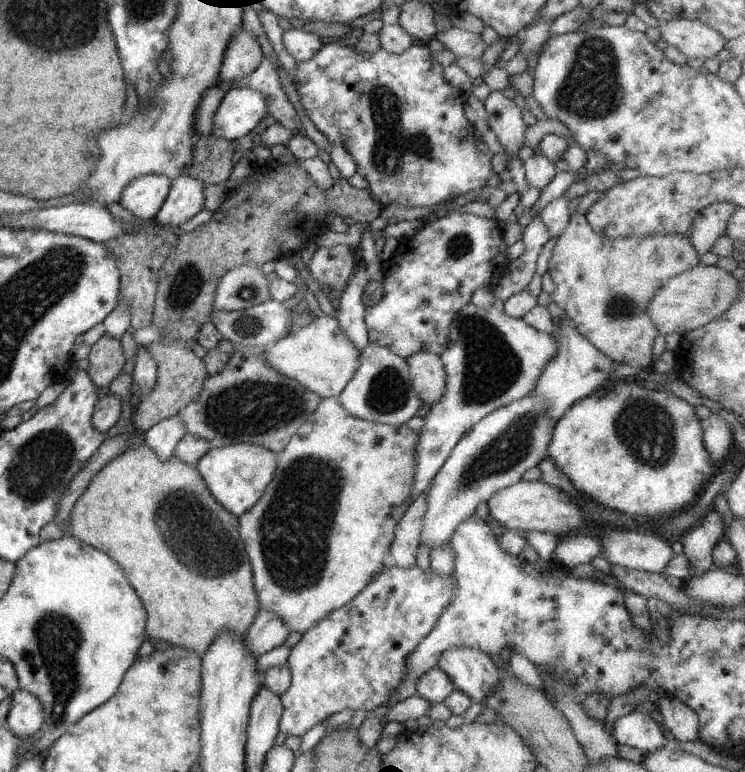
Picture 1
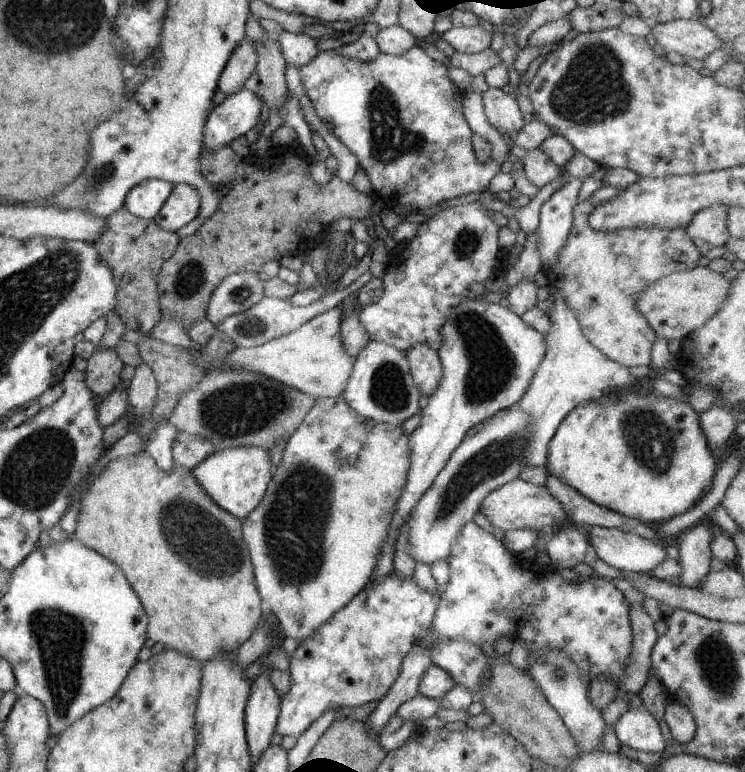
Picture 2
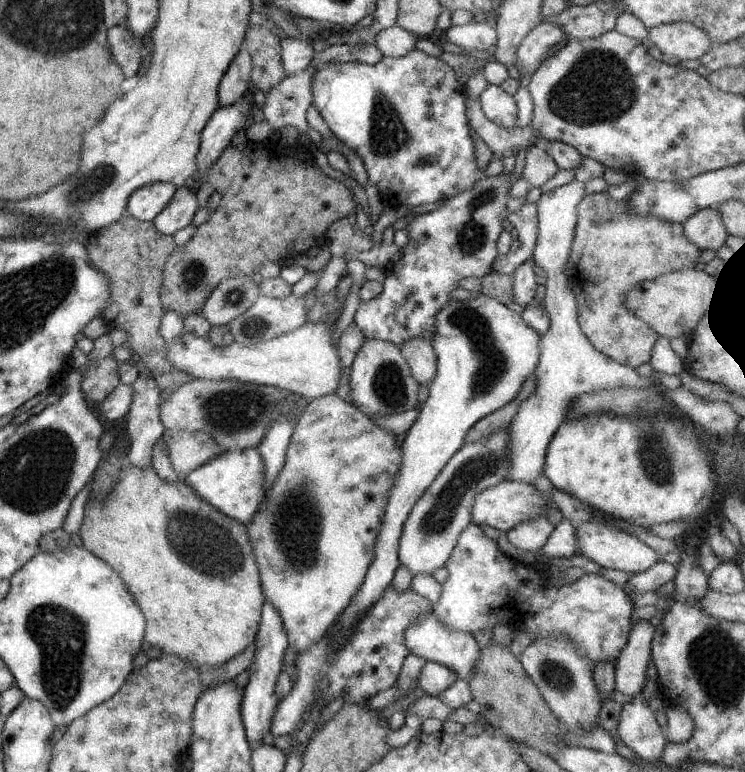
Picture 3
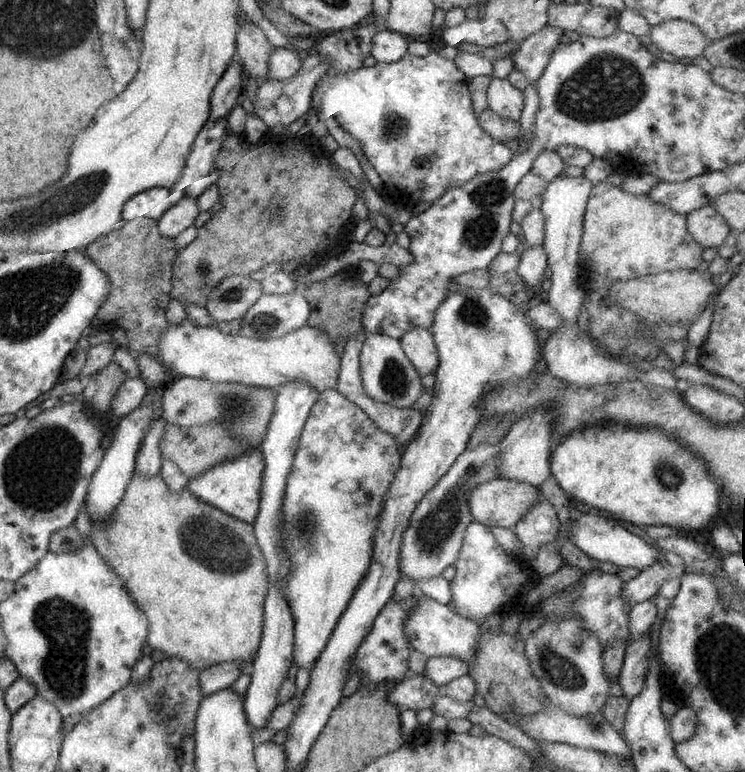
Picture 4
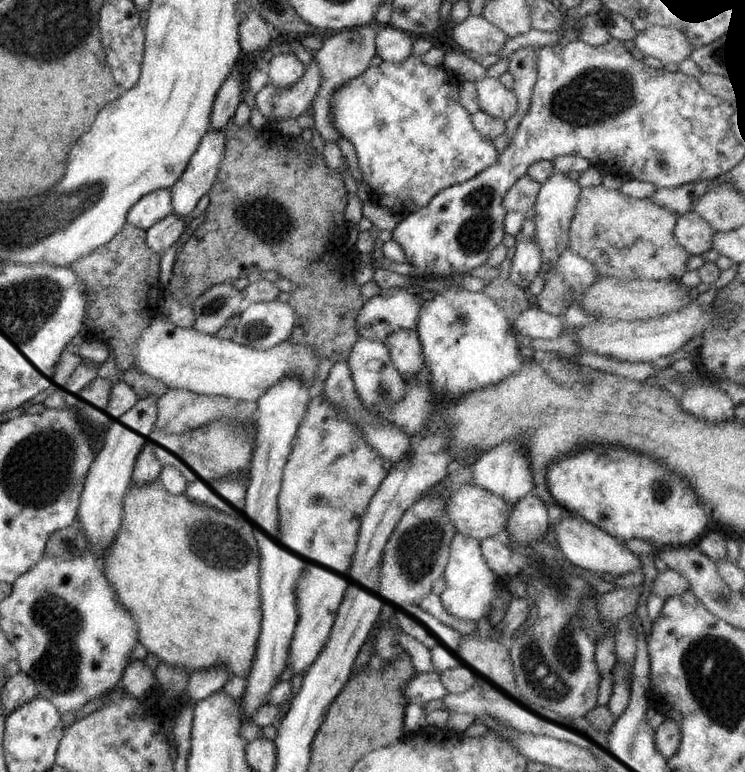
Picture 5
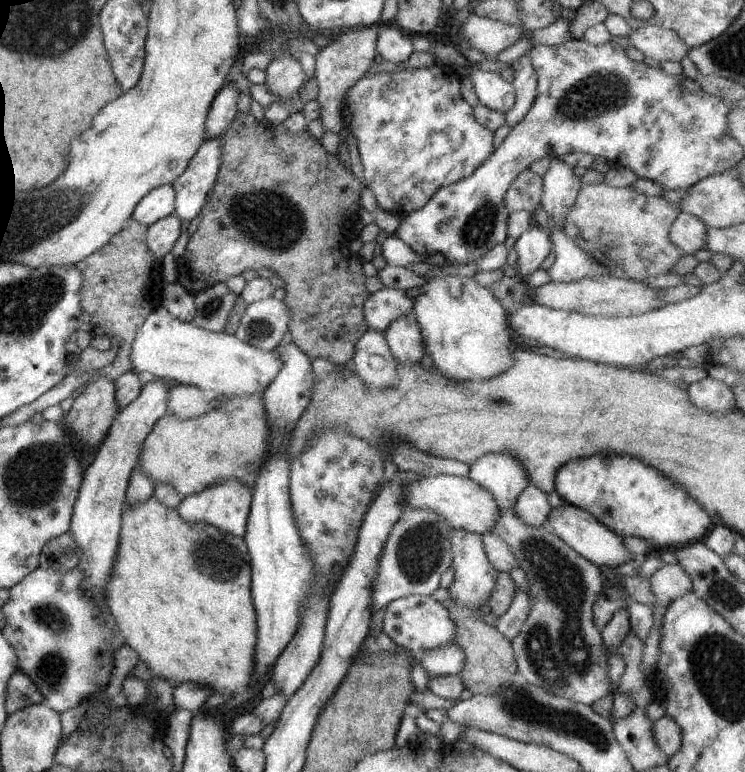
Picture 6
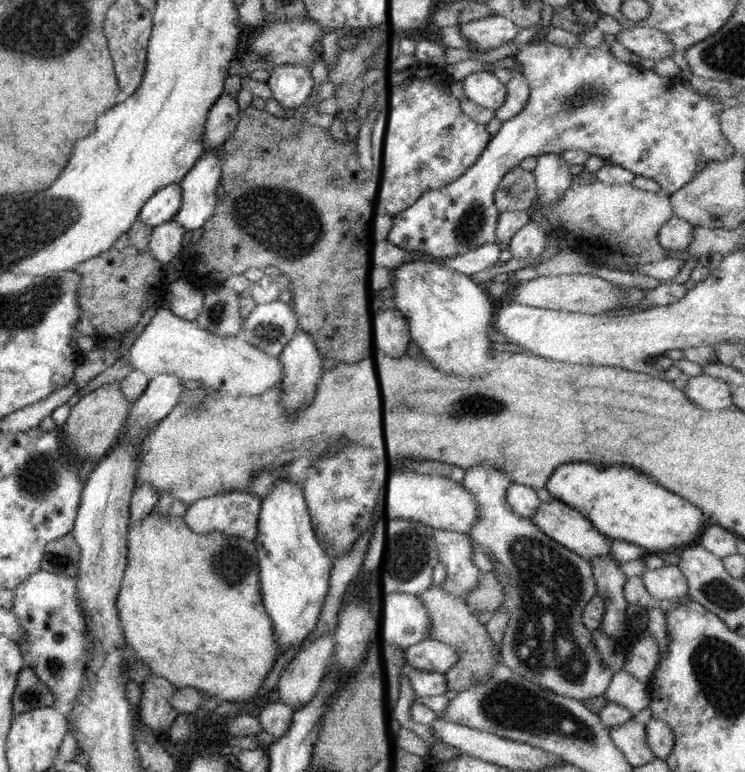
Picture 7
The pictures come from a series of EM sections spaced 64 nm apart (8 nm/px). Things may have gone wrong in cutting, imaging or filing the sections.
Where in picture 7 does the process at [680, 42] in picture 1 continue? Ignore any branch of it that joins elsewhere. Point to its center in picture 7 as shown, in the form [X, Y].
[648, 43]

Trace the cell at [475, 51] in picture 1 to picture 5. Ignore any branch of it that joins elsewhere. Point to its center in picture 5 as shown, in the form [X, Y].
[475, 34]

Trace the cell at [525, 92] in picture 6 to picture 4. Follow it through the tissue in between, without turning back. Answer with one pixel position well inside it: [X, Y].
[532, 56]

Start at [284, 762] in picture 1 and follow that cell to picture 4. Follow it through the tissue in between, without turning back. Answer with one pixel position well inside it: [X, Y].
[269, 757]

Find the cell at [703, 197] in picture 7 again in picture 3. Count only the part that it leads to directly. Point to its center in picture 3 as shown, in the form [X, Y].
[737, 219]

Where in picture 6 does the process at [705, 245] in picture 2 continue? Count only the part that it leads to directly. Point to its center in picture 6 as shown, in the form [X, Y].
[686, 233]

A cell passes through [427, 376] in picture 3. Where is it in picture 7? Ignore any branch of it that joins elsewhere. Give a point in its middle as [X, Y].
[389, 329]

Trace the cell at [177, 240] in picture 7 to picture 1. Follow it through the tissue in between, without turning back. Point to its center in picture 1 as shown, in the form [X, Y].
[185, 198]

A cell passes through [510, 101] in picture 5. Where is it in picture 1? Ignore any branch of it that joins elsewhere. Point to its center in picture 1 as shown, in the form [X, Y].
[503, 117]

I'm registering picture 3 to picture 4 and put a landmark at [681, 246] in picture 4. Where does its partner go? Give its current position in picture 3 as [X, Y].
[674, 249]

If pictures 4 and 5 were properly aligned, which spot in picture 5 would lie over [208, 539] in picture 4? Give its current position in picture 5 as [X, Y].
[207, 534]

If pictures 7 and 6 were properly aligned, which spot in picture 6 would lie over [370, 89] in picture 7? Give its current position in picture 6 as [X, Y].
[359, 89]

